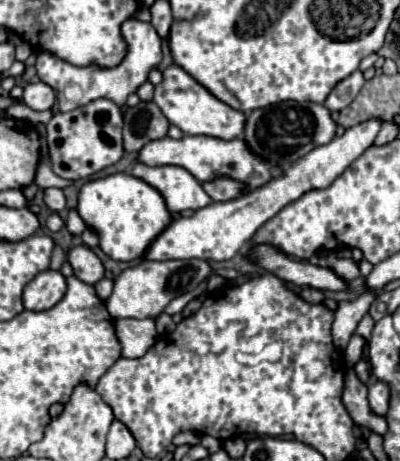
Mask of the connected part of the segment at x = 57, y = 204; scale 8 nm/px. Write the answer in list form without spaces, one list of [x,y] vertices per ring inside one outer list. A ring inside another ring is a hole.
[[[56,187],[44,189],[44,203],[52,211],[62,211],[66,207],[66,199],[64,199],[62,189],[56,189]]]

